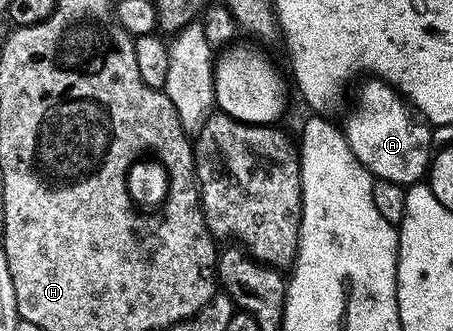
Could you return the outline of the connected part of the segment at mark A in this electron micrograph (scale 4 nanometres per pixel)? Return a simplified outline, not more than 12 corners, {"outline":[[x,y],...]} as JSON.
{"outline":[[368,78],[342,131],[377,180],[427,177],[433,125]]}

